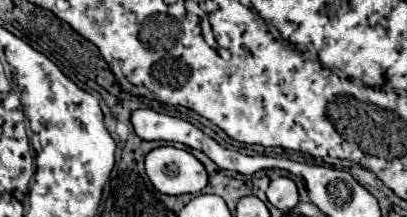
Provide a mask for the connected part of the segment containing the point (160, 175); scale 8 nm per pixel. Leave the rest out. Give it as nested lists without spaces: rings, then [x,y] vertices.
[[[174,146],[154,148],[146,156],[146,174],[154,188],[168,196],[198,194],[208,182],[202,162]]]

